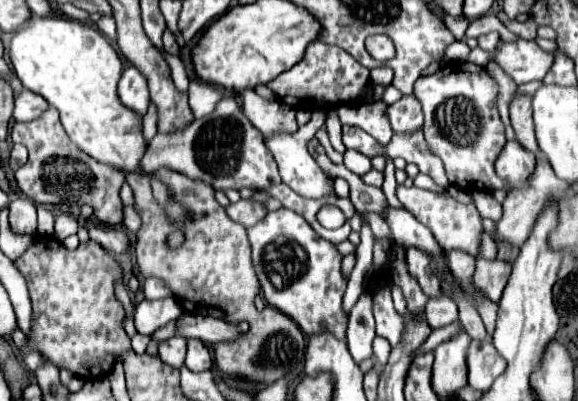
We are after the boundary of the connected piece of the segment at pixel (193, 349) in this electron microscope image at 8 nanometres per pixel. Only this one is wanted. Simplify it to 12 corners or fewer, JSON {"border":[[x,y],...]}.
{"border":[[188,340],[186,366],[192,372],[212,370],[210,348]]}

